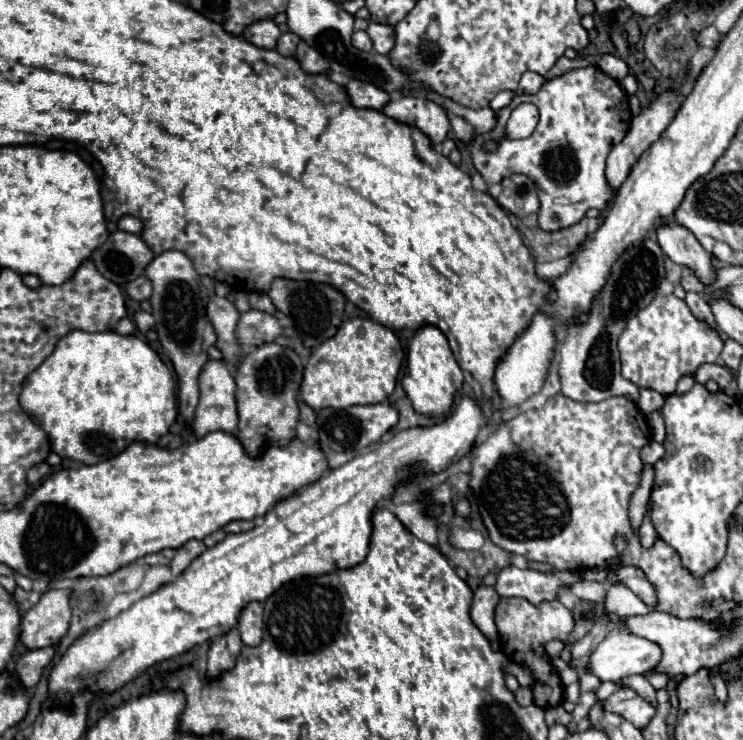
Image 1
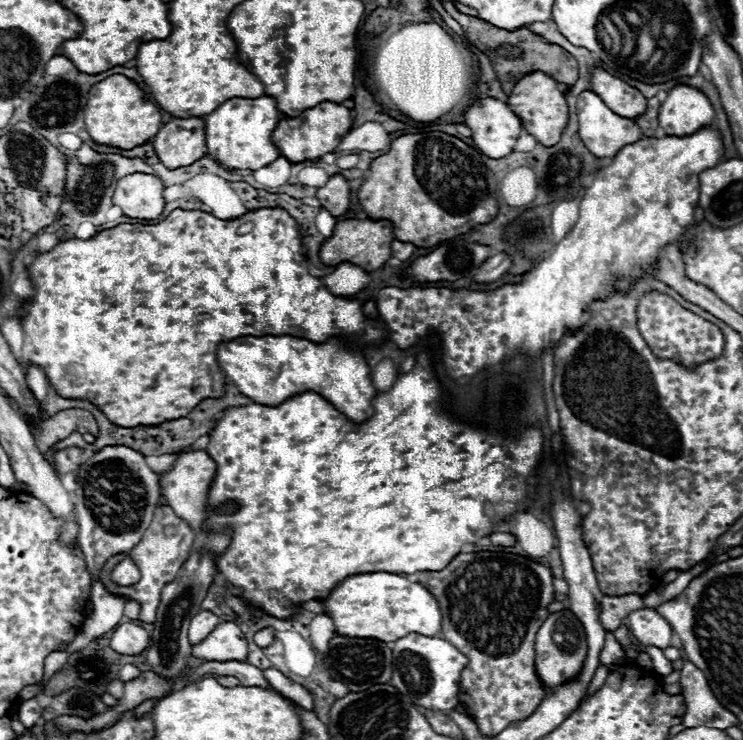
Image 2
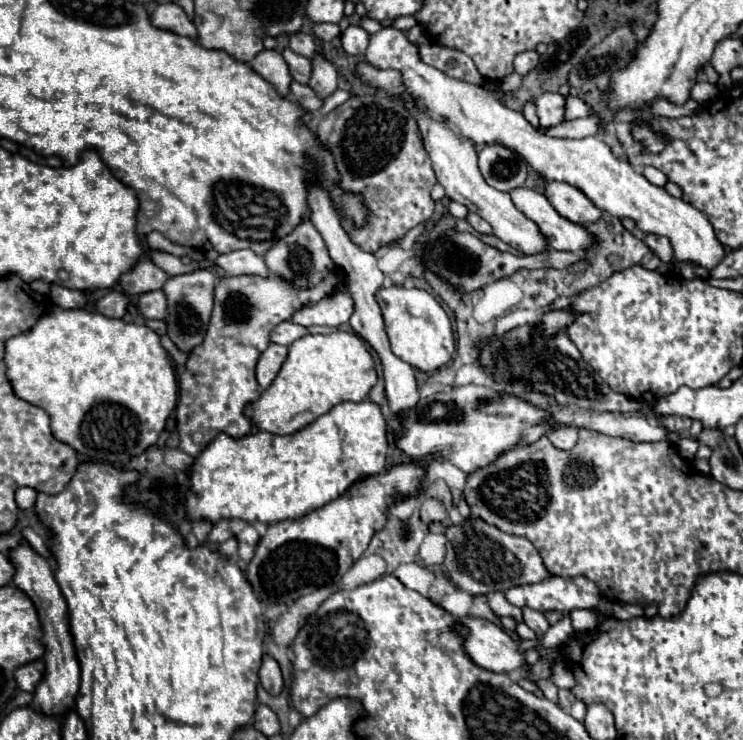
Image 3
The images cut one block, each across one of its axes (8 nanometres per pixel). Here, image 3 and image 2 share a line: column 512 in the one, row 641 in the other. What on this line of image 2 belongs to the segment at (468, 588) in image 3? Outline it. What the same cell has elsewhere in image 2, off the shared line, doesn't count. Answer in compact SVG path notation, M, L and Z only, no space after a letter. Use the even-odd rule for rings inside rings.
M568 608L550 614L538 634L536 634L536 672L540 676L540 680L544 682L544 686L548 688L548 692L552 692L558 684L572 680L574 676L578 676L578 672L582 670L582 664L586 660L586 652L588 652L588 642L586 642L586 632L582 622L576 618L576 614Z

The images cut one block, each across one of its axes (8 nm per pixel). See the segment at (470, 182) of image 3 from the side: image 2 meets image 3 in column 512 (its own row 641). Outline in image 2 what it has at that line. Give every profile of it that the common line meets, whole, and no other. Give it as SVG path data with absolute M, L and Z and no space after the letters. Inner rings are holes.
M222 622L202 644L192 646L192 652L202 660L246 660L248 642L234 622Z

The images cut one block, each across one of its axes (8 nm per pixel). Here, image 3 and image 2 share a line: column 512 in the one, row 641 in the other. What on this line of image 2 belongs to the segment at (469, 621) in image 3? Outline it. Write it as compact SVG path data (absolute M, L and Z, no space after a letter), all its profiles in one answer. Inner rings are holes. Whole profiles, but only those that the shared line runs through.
M640 608L628 616L630 632L646 646L668 648L672 626L654 610L654 608Z

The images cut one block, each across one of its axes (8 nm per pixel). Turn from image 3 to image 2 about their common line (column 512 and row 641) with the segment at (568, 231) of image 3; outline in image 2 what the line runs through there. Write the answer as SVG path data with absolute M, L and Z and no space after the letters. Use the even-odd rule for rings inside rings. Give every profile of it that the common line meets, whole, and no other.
M202 610L200 614L196 614L194 620L190 620L190 628L188 628L190 644L200 644L218 624L220 624L220 618L212 612Z

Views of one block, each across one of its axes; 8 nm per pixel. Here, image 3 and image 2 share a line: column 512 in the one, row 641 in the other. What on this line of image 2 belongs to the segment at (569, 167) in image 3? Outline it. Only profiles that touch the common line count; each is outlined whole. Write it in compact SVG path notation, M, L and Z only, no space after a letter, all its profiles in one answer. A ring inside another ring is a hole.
M134 622L116 626L110 638L110 648L114 648L114 652L122 652L128 656L140 654L142 650L148 648L148 644L150 644L150 634Z

